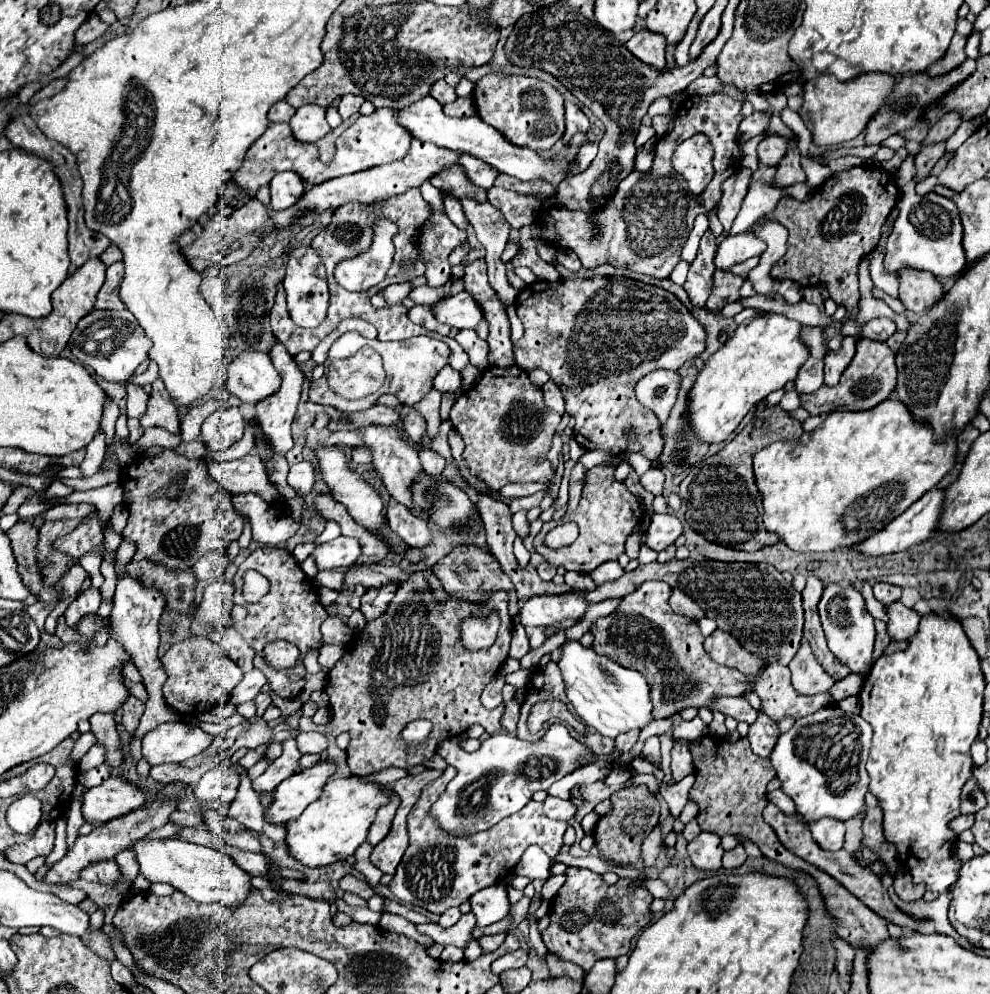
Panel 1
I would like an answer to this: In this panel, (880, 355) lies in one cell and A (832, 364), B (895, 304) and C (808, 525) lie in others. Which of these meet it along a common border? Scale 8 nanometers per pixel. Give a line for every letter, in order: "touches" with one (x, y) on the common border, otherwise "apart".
A: touches (846, 367)
B: apart
C: touches (867, 409)

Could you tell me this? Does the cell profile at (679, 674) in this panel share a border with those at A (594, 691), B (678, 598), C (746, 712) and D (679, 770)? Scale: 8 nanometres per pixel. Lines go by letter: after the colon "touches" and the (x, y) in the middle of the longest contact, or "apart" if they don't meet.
A: touches (630, 669)
B: touches (678, 613)
C: touches (725, 696)
D: apart

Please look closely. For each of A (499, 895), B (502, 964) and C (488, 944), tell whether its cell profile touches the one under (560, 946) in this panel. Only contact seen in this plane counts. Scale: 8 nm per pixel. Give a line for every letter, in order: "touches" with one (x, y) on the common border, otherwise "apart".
A: apart
B: apart
C: apart

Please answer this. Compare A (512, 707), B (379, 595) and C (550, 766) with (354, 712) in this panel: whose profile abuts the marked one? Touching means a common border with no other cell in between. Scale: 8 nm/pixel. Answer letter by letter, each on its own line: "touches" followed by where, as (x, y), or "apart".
A: touches (501, 717)
B: touches (386, 608)
C: touches (444, 740)

